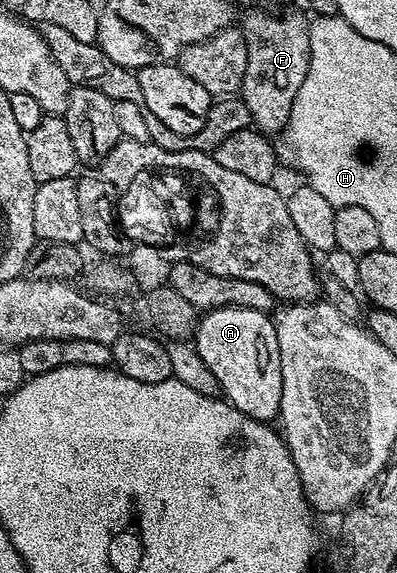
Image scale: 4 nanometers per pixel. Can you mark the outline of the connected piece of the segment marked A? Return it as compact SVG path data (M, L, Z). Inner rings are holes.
M237 307L214 309L203 312L199 316L194 336L194 346L198 357L202 357L202 361L206 361L214 377L218 377L223 398L251 419L261 421L275 420L280 414L282 405L282 361L278 353L278 333L275 322L268 318L265 312L254 309L238 309Z

